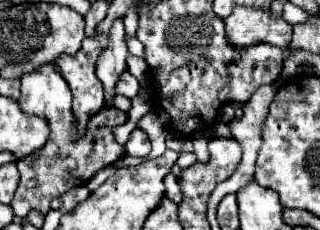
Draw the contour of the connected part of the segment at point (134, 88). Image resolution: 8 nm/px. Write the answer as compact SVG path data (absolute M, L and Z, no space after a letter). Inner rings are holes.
M123 73L121 81L117 81L117 95L125 95L125 97L133 99L139 93L139 89L141 89L141 85L131 73Z

